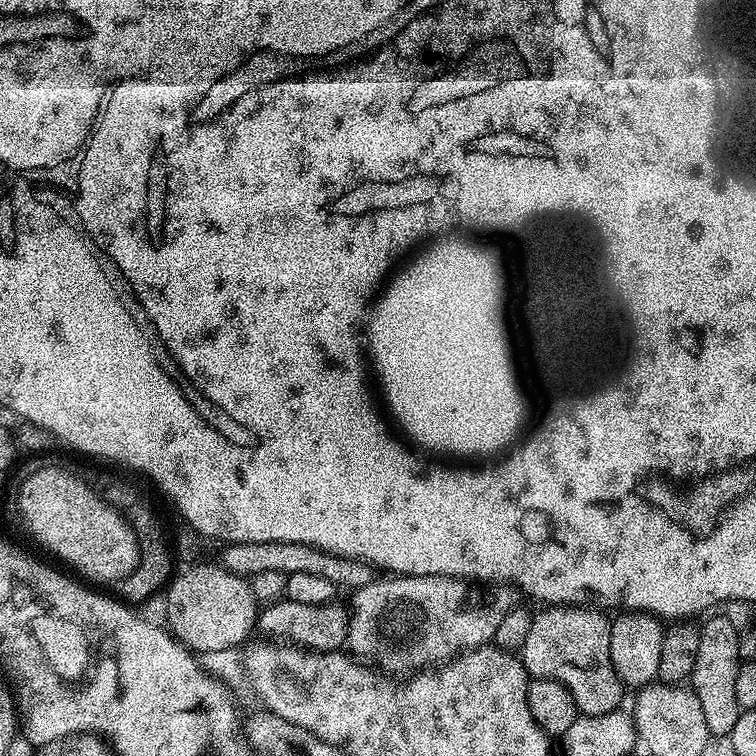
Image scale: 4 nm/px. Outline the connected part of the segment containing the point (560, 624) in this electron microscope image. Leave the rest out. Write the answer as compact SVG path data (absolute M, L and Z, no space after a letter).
M548 606L540 613L537 611L532 617L532 625L530 626L530 634L526 637L526 642L520 648L518 653L521 660L524 661L524 668L528 672L529 677L537 680L553 680L558 682L562 686L566 686L566 690L570 690L570 694L574 698L576 703L576 711L581 716L597 716L598 714L610 714L611 712L617 711L621 707L620 704L624 700L626 695L626 689L623 682L618 678L618 674L614 670L614 662L610 658L610 630L612 629L609 617L604 617L603 611L597 610L592 606Z

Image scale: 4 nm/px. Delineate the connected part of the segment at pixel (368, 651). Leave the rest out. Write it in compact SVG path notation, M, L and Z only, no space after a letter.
M388 574L383 578L374 578L366 586L351 593L346 648L359 663L379 670L385 677L412 678L425 670L435 669L473 652L476 648L491 645L502 618L506 618L506 614L517 607L515 595L517 593L508 586L481 586L453 576Z

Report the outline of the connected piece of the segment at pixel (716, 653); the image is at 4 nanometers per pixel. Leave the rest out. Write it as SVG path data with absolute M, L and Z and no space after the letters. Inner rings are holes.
M709 615L705 624L699 625L700 641L698 642L698 658L694 662L694 670L690 687L692 693L702 702L702 715L706 718L706 726L713 737L731 737L734 722L738 722L741 709L734 696L734 682L737 681L741 666L738 654L738 634L740 628L732 625L724 616Z

